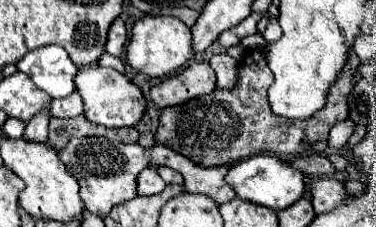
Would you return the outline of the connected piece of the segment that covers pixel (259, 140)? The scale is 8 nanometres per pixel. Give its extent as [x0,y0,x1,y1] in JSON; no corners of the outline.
[154,48,360,166]

